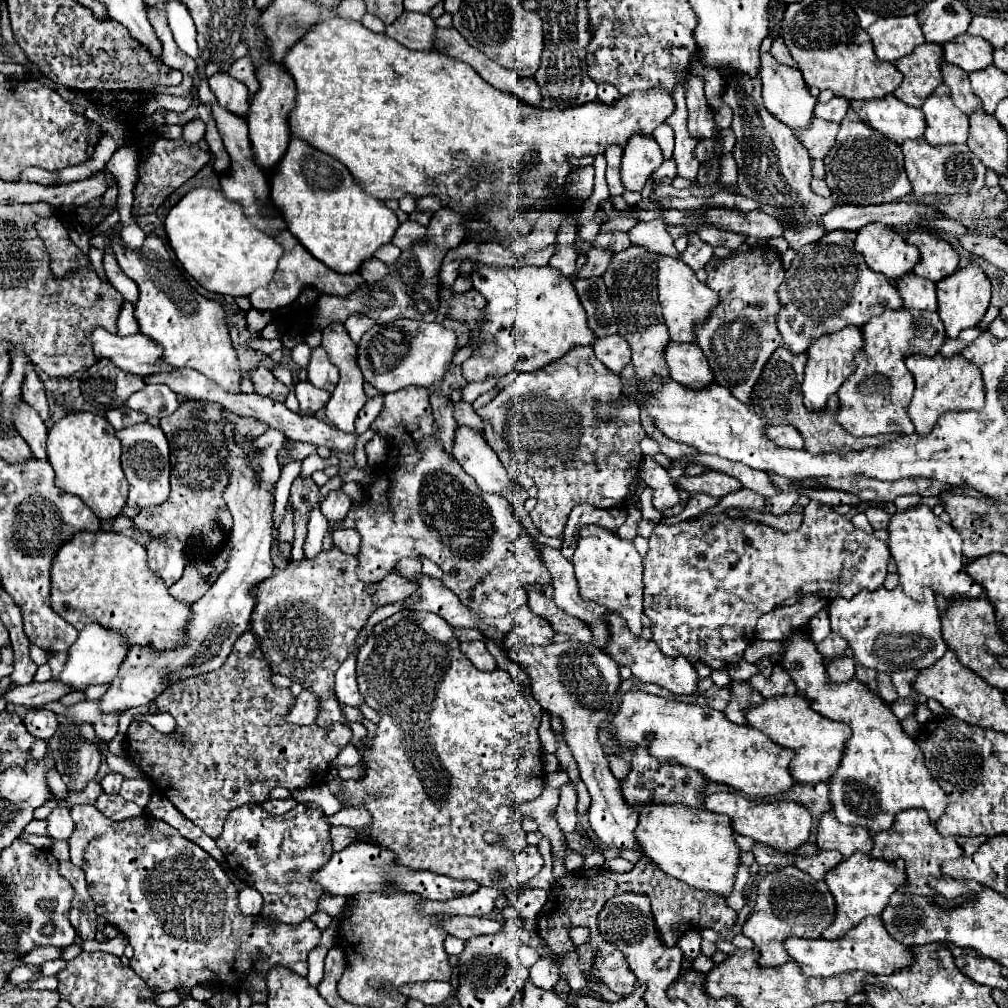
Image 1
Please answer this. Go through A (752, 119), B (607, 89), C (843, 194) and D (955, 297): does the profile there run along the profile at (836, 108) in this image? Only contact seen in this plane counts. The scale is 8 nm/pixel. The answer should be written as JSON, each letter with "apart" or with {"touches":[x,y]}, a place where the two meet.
{"A":"apart","B":"apart","C":{"touches":[845,114]},"D":"apart"}

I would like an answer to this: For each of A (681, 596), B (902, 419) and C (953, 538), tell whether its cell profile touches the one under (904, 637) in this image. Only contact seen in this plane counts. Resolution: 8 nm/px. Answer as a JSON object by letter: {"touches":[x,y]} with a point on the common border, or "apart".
{"A":{"touches":[855,594]},"B":"apart","C":{"touches":[911,596]}}

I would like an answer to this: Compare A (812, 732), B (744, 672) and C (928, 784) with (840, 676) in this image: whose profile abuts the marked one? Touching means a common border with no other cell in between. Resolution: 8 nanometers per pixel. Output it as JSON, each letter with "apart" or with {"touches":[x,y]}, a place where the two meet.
{"A":"apart","B":"apart","C":{"touches":[833,682]}}

